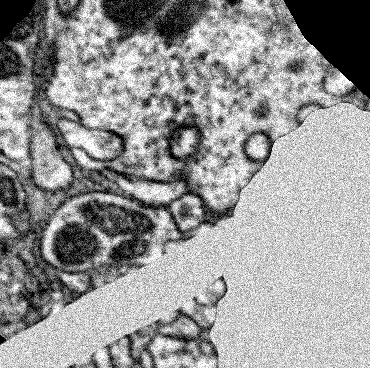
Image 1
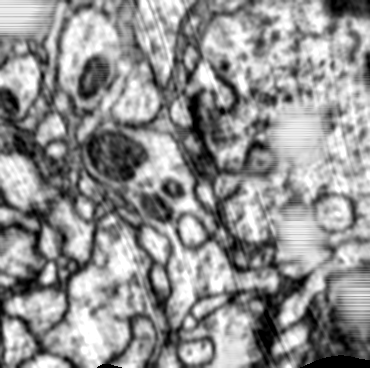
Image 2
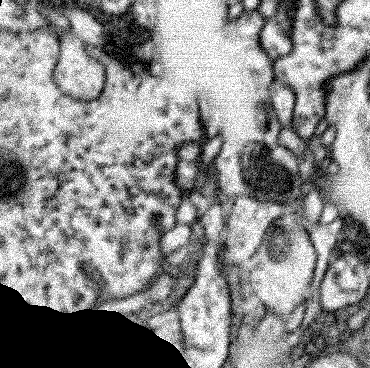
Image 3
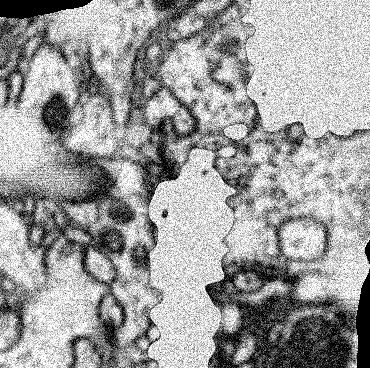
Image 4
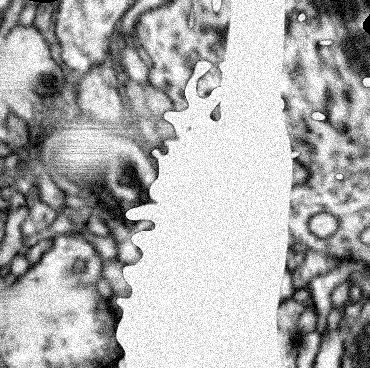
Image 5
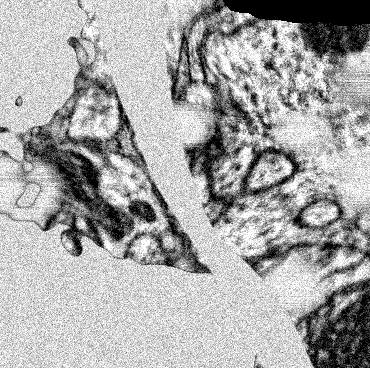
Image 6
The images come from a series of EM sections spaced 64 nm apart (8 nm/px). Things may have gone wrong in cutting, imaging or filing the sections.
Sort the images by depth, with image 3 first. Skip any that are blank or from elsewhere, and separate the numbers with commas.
3, 4, 2, 6, 5, 1

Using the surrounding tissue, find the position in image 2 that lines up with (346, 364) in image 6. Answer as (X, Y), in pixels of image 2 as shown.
(363, 346)

